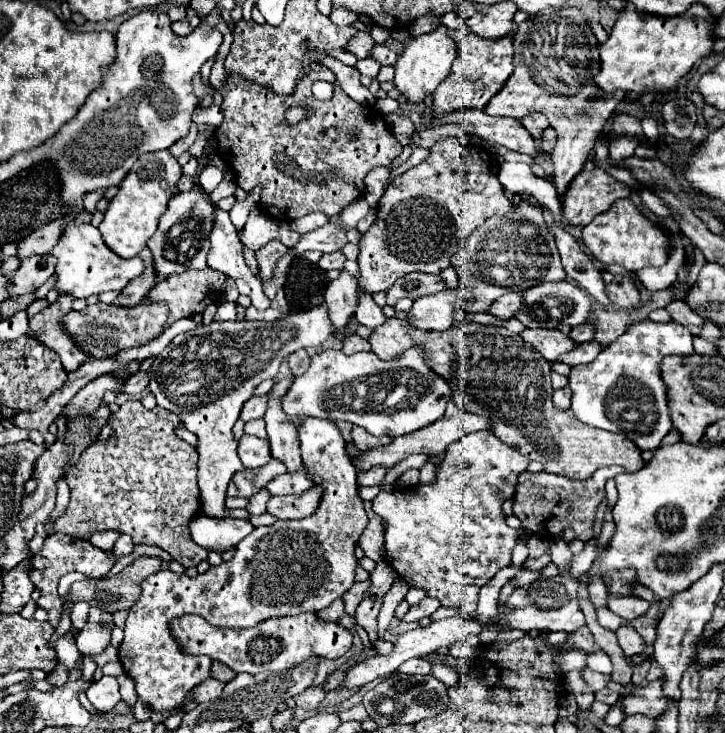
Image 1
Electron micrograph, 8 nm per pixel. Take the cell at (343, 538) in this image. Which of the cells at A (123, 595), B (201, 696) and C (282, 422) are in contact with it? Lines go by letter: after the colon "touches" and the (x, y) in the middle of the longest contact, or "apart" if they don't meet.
A: touches (139, 587)
B: touches (202, 681)
C: touches (300, 448)

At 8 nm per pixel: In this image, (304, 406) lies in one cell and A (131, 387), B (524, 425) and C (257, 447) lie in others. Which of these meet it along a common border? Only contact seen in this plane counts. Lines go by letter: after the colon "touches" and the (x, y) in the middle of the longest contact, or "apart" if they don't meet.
A: apart
B: touches (426, 362)
C: apart

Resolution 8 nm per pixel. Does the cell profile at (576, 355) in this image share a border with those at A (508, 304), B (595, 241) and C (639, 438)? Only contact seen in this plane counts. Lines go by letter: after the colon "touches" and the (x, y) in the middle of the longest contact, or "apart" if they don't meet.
A: apart
B: apart
C: touches (590, 361)

